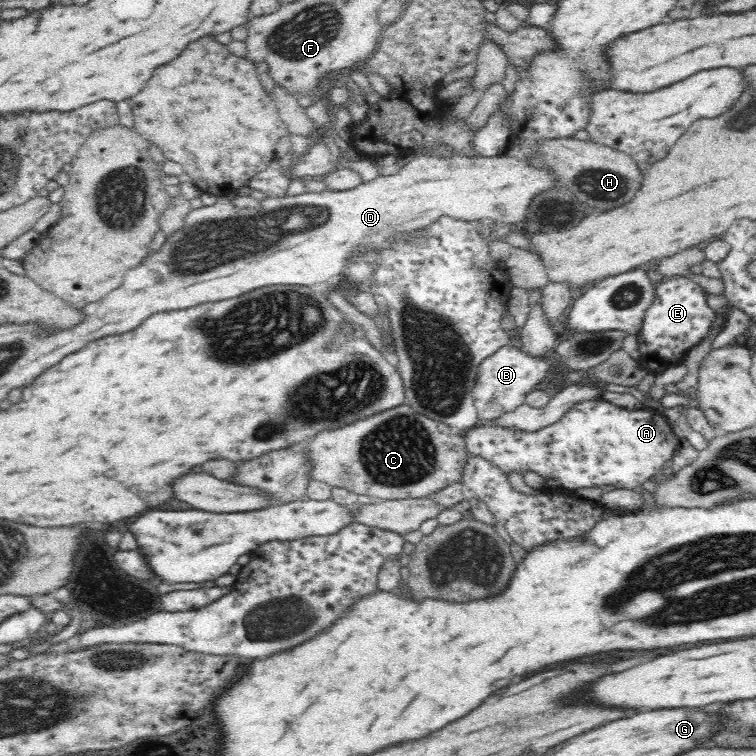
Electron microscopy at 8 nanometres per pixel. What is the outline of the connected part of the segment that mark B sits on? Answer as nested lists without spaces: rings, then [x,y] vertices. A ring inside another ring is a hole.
[[[516,343],[501,346],[494,354],[485,358],[479,364],[477,370],[476,384],[472,390],[474,395],[474,404],[478,409],[478,415],[483,423],[491,423],[495,418],[498,418],[501,414],[516,410],[518,406],[525,402],[525,397],[528,393],[534,390],[534,386],[547,377],[550,367],[547,358],[532,358],[522,354]]]

